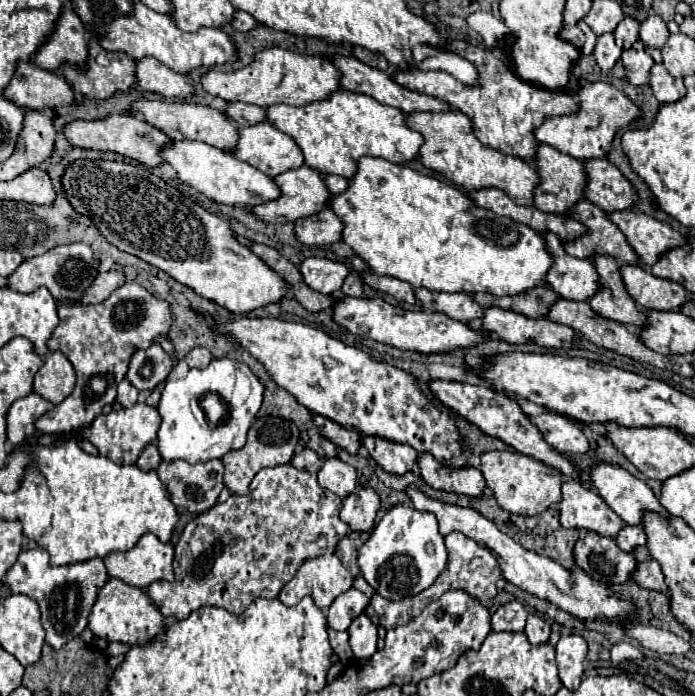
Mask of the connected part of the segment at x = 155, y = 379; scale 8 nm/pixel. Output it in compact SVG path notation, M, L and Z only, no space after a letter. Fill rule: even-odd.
M154 344L146 350L134 352L126 376L130 378L132 386L136 386L138 390L152 390L168 378L170 370L172 370L170 356L162 350L162 346Z

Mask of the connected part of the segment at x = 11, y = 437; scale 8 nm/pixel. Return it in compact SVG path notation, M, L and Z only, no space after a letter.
M36 392L28 394L26 398L20 398L16 400L8 414L6 414L6 436L8 436L8 442L10 444L20 444L28 434L34 434L36 428L34 428L34 422L48 410L52 410L54 404L44 400L42 396L38 396Z

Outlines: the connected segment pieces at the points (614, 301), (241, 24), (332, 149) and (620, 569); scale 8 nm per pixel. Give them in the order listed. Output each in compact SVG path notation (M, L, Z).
M594 254L592 262L598 270L598 282L602 282L602 290L590 298L590 308L608 320L628 326L642 326L646 322L646 314L644 310L636 308L636 302L626 292L618 272L618 260L606 254Z
M236 10L234 12L234 18L232 18L232 28L234 30L240 30L240 32L248 32L248 30L252 30L258 22L248 14L248 12L242 12L242 10Z
M338 90L326 100L310 102L306 106L274 104L266 108L266 120L280 132L292 136L304 154L304 164L318 172L338 174L342 178L352 178L356 172L356 162L360 156L376 156L394 164L404 164L418 158L418 148L424 138L410 130L404 122L406 116L392 106L380 104L378 100L350 92Z
M592 530L576 540L574 560L590 578L602 584L622 584L636 568L634 556L620 550L614 538L600 536Z

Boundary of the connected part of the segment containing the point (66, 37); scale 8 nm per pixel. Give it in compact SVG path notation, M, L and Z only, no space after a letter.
M70 2L62 6L62 14L54 24L54 34L36 50L34 64L56 72L62 62L72 62L82 66L88 56L88 38L86 28L78 14L74 14Z

